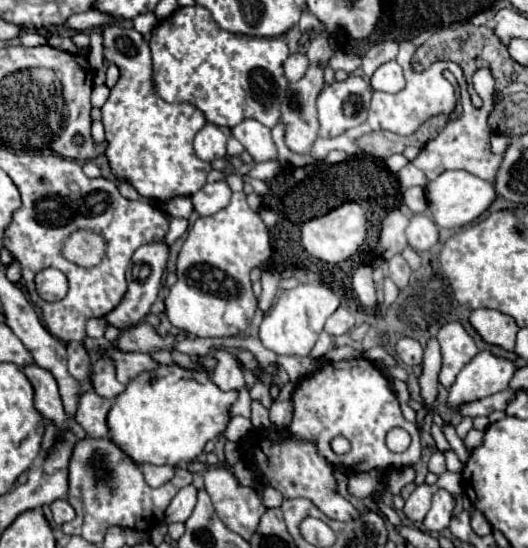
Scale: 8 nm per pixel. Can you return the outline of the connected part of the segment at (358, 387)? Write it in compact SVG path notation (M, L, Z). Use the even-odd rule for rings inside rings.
M367 358L345 360L345 362L325 362L311 376L305 376L293 392L295 412L289 424L291 434L299 440L315 440L321 456L325 456L331 464L343 464L353 468L355 472L367 472L373 468L399 468L413 466L421 458L419 430L415 424L407 422L401 416L397 396L391 390L389 380L381 374L379 368ZM401 426L411 436L411 446L395 454L385 446L385 436L391 428ZM343 436L349 440L351 450L347 454L335 454L331 450L331 440Z

